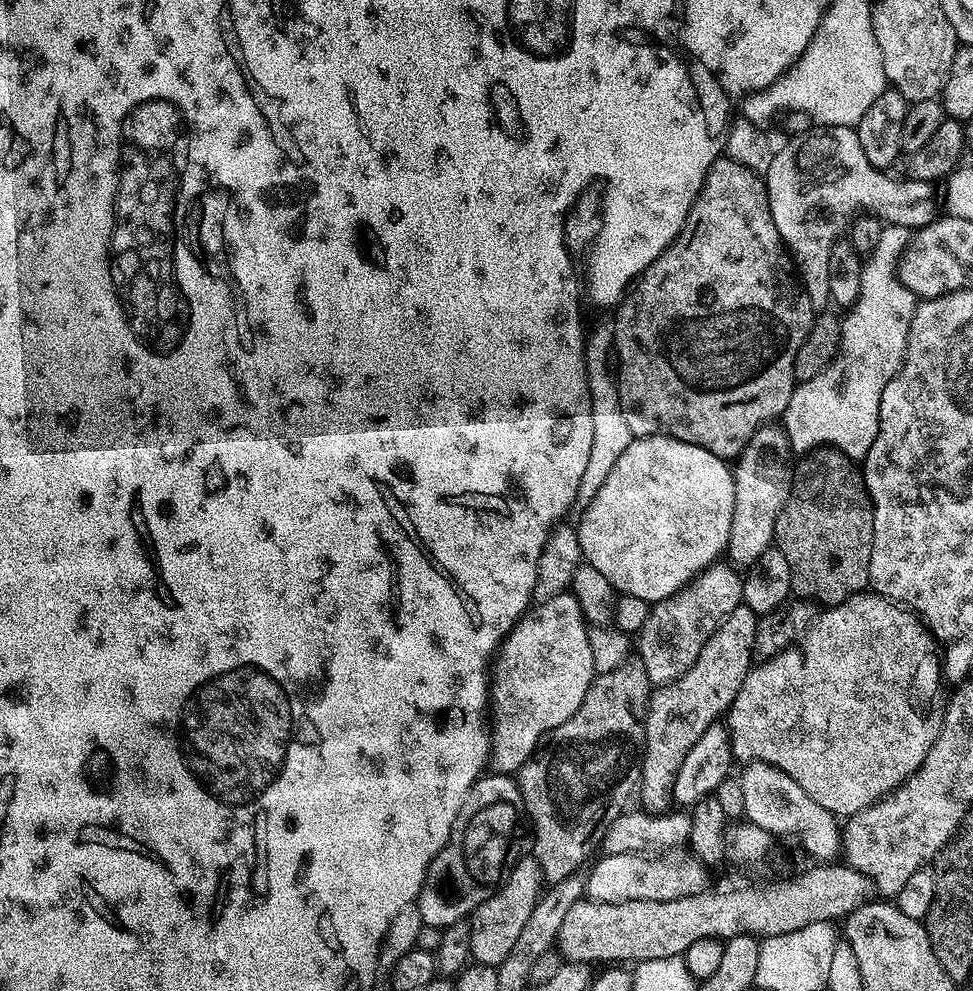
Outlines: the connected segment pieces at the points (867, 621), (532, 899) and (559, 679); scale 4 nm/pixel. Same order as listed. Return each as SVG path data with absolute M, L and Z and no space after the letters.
M875 590L858 592L854 596L847 596L841 604L825 607L813 620L807 632L800 637L798 646L787 648L768 660L760 660L749 670L742 682L742 690L738 690L731 708L726 713L726 732L732 738L732 755L740 762L761 760L774 765L778 770L790 774L790 778L794 778L794 782L798 782L798 786L802 786L802 790L806 790L806 794L814 798L818 806L822 806L833 816L853 816L866 810L871 804L878 803L899 784L911 778L918 766L922 766L926 754L930 754L930 746L934 746L942 730L946 707L944 684L946 685L946 668L942 663L942 648L928 624L911 608L895 604Z
M525 854L519 862L508 869L502 883L493 896L481 900L467 921L471 959L478 964L500 966L513 951L517 951L522 929L542 895L542 877L535 855Z
M571 591L533 603L512 628L507 629L490 664L490 751L488 764L496 774L515 774L532 757L540 741L582 706L586 690L597 675L590 654L589 625L580 601Z

